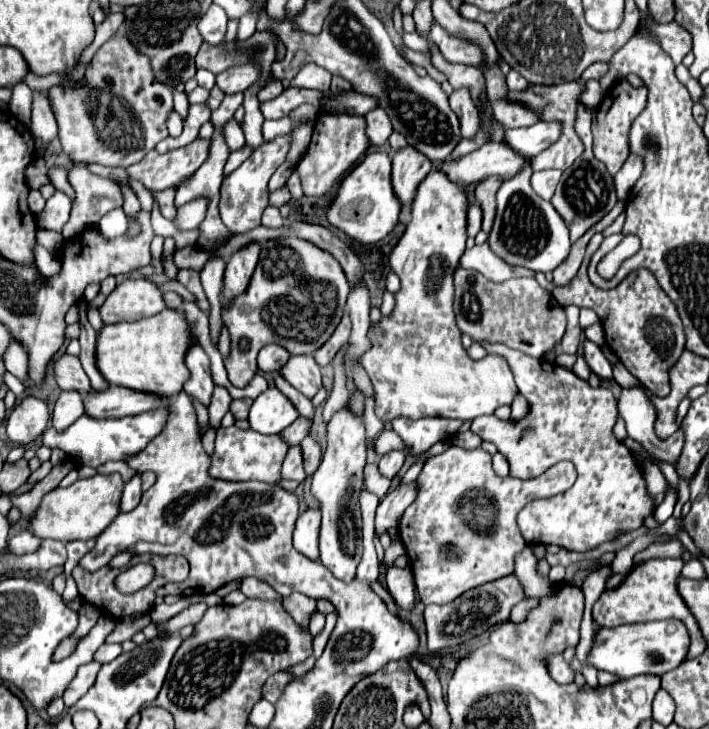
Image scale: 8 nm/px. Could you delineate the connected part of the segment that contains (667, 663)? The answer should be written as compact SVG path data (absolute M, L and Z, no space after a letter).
M653 620L641 624L625 624L617 628L601 628L593 642L589 664L597 670L607 670L619 678L633 678L639 674L663 676L677 668L689 652L689 632L681 620Z

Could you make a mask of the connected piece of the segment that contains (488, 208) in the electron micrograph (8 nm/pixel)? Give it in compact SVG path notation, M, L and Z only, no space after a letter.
M495 176L495 178L487 178L483 182L477 184L475 188L475 200L479 202L481 210L483 210L483 224L481 224L481 230L489 234L491 230L491 220L495 218L495 194L497 194L497 188L501 186L501 178Z

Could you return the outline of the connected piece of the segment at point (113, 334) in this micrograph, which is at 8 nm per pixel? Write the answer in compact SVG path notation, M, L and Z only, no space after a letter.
M169 310L143 318L137 322L117 322L103 326L97 338L97 368L109 380L109 384L125 386L143 392L155 392L159 396L175 396L189 380L189 368L185 368L185 352L193 344L193 324L183 310Z

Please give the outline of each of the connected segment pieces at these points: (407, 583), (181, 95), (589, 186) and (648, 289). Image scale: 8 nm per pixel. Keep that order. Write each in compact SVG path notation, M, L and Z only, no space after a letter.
M391 568L387 572L387 586L391 596L397 600L401 608L413 606L415 584L413 584L413 572L409 568Z
M171 88L174 99L174 109L179 112L182 120L186 118L189 102L184 92L178 92L175 88Z
M585 104L577 106L577 120L575 120L575 132L577 136L581 136L581 142L585 144L585 152L573 162L571 168L567 168L557 184L557 190L551 198L553 208L557 208L559 216L565 220L569 234L571 234L571 242L577 242L577 238L581 238L593 224L597 224L615 204L615 188L613 188L613 176L607 172L607 168L591 158L591 108Z
M595 234L587 246L585 260L579 268L579 274L563 288L553 290L553 298L561 306L585 306L597 312L599 320L605 328L605 338L609 350L613 350L623 366L655 396L669 396L669 368L677 362L681 352L685 350L685 332L681 318L677 316L677 308L669 296L665 296L663 288L657 284L657 278L647 270L639 268L629 278L621 280L621 284L613 290L601 290L591 284L587 276L587 266L593 252L601 246L603 234Z

